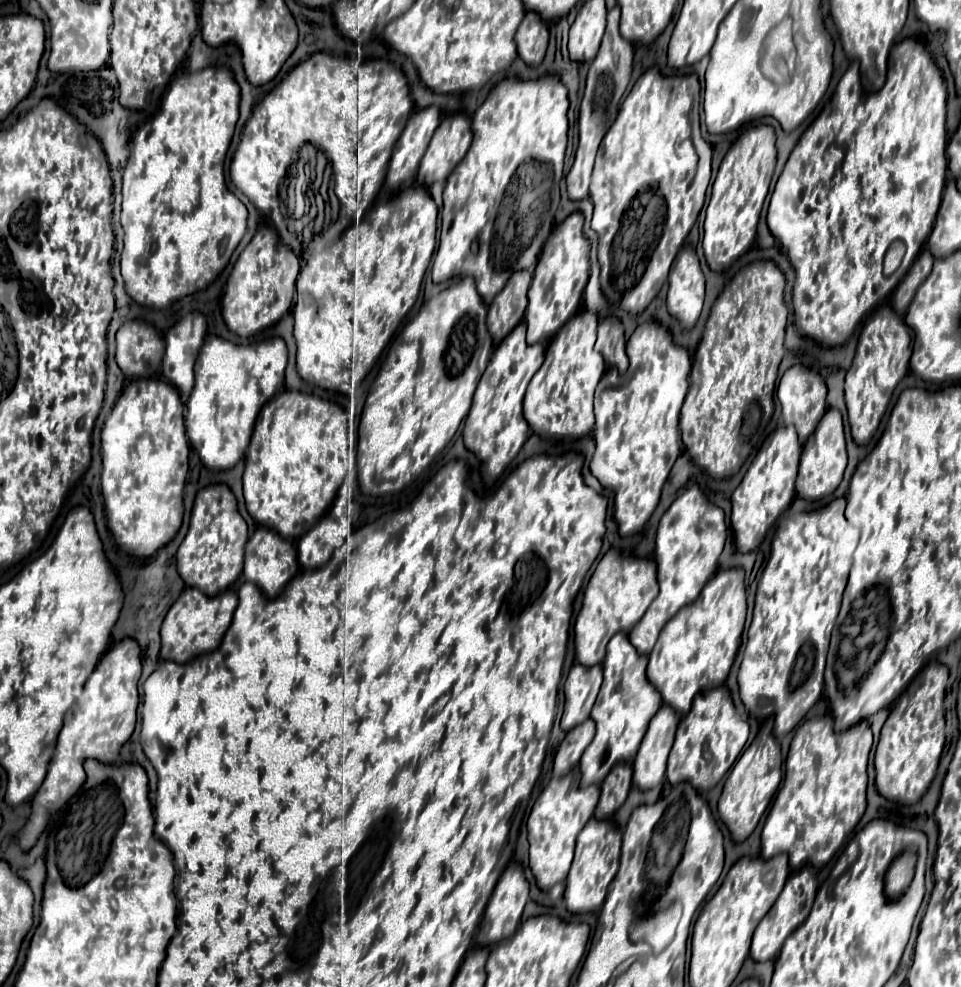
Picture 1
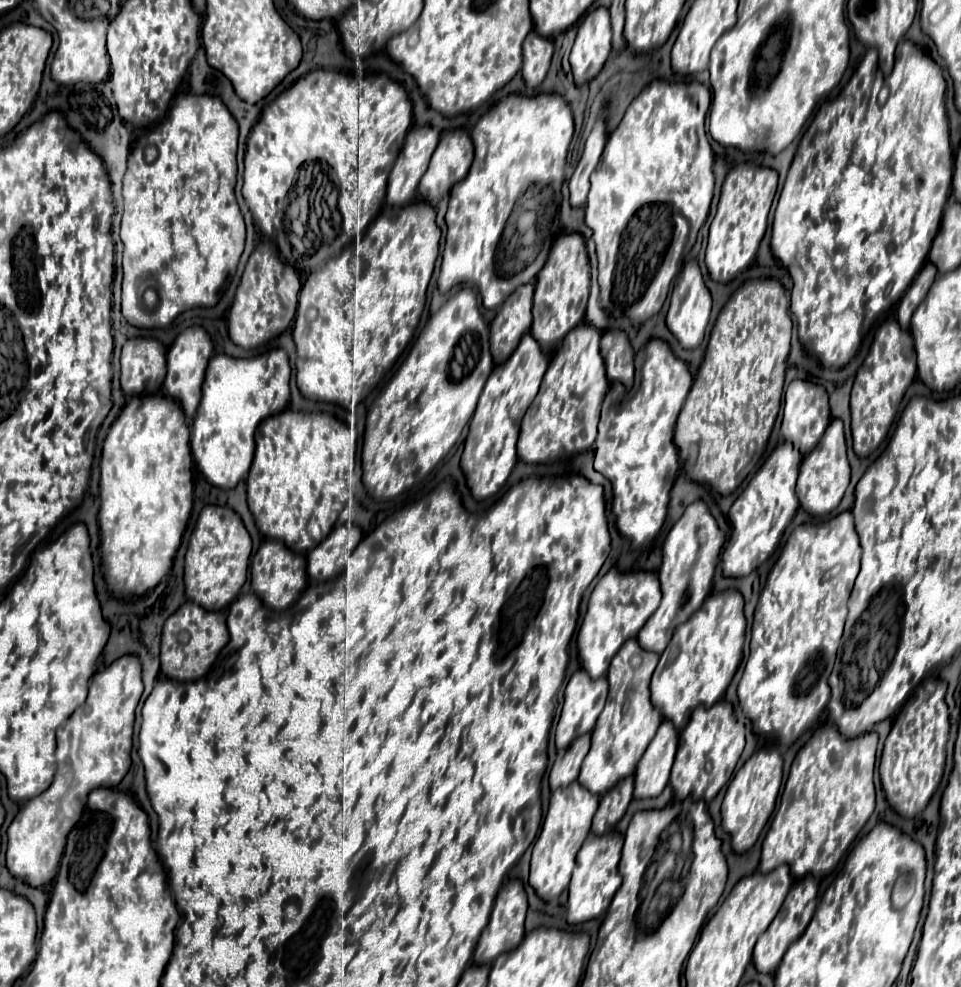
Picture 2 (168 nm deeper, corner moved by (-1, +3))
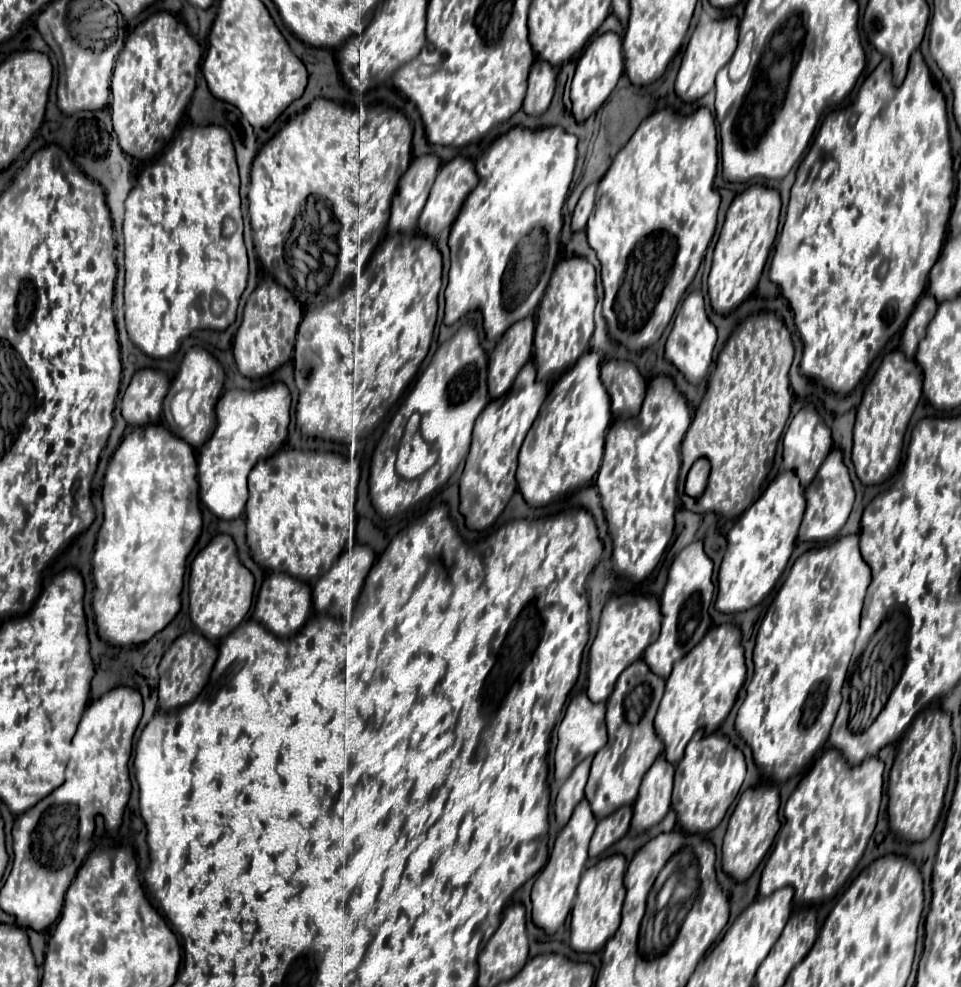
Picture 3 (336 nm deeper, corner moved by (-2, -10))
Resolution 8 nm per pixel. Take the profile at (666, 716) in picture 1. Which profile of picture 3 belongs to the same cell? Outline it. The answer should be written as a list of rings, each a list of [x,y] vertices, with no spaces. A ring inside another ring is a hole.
[[[660,754],[644,774],[638,798],[634,802],[634,816],[630,826],[634,832],[644,832],[666,816],[670,808],[672,778],[674,766],[664,758],[664,754]]]

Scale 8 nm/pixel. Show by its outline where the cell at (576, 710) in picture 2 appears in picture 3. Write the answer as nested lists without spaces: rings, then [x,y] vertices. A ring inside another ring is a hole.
[[[584,692],[576,694],[560,722],[558,728],[558,746],[556,746],[556,780],[564,782],[568,774],[580,764],[586,756],[596,754],[604,744],[606,744],[606,724],[604,724],[604,714],[606,714],[606,704],[594,704]]]

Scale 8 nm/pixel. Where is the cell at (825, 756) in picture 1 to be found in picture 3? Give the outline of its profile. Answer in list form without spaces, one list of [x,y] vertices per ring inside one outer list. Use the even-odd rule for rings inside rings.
[[[836,748],[824,750],[784,806],[786,822],[762,870],[760,896],[792,886],[794,902],[810,904],[834,896],[846,884],[876,828],[882,772],[884,764],[880,758],[870,758],[858,768],[850,768]]]

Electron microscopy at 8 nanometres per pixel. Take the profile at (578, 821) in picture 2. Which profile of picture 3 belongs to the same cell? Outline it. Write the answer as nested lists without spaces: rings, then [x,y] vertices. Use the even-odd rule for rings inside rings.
[[[580,800],[578,808],[574,808],[568,824],[556,834],[554,848],[548,856],[548,862],[532,886],[532,920],[538,928],[546,930],[548,934],[554,934],[558,930],[558,926],[564,924],[568,912],[572,910],[580,874],[588,860],[588,842],[590,842],[594,828],[596,828],[596,818],[592,814],[588,800]]]

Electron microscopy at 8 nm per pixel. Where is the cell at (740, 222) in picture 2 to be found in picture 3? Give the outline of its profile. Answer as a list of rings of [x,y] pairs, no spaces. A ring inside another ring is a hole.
[[[750,186],[732,200],[726,212],[724,226],[720,230],[718,244],[714,248],[712,270],[708,276],[708,296],[712,308],[718,314],[728,314],[756,290],[758,278],[762,274],[768,252],[776,238],[778,216],[780,216],[780,194],[774,188]]]

